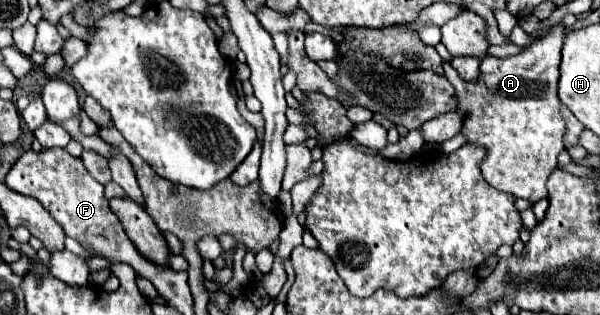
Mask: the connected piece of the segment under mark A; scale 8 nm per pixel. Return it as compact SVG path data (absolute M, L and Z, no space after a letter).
M556 25L546 37L536 39L518 55L484 57L478 81L464 81L450 63L444 63L446 79L456 89L458 111L466 115L460 133L466 137L466 143L486 149L482 161L486 183L530 203L548 197L546 181L558 167L558 155L564 151L562 137L566 123L558 99L562 45L564 27Z

